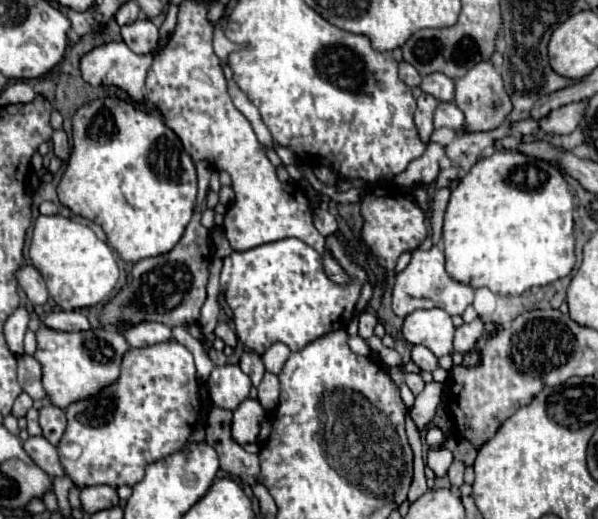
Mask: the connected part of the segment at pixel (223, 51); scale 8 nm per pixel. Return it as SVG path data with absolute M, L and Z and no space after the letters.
M215 25L215 39L213 39L213 49L215 49L215 53L217 53L217 57L223 61L223 59L227 59L229 57L229 53L231 51L235 51L237 47L223 35L223 31L221 31L221 27L219 25Z

